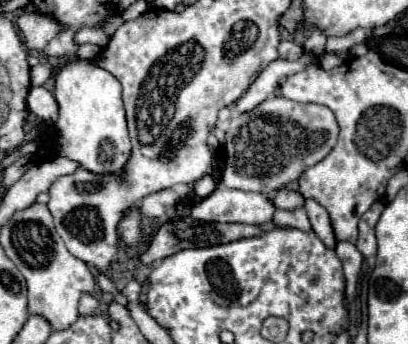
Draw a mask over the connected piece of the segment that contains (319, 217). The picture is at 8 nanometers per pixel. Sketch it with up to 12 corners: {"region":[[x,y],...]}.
{"region":[[315,199],[305,201],[317,237],[335,247],[329,213]]}

